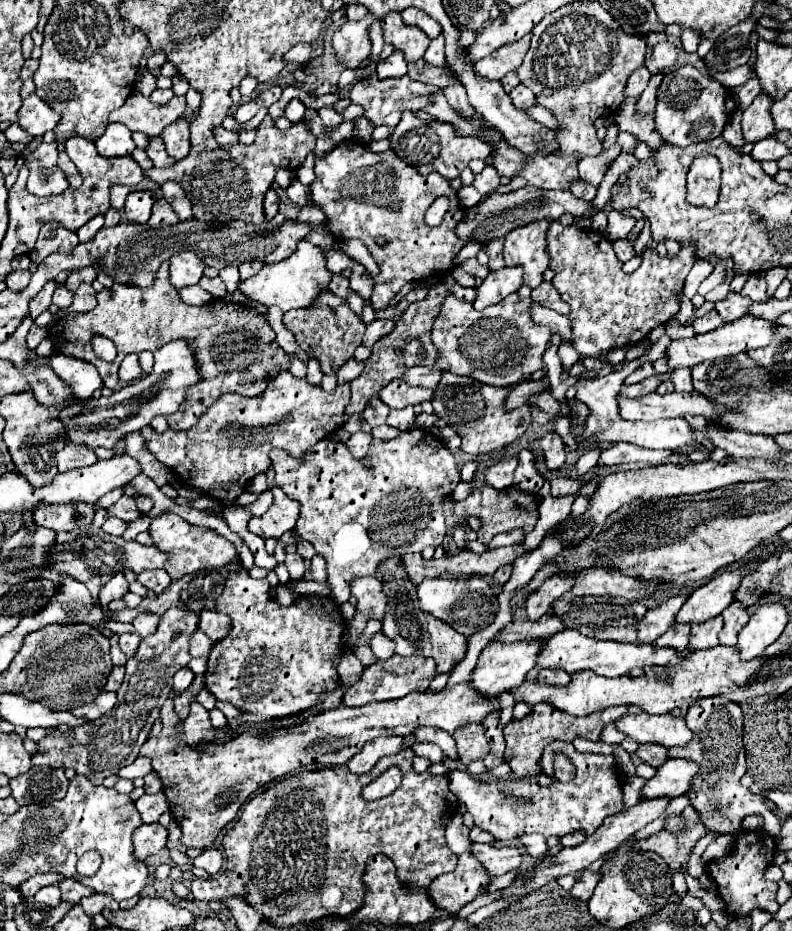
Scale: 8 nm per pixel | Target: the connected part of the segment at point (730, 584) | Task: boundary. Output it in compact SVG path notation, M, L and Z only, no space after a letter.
M748 564L710 578L688 596L676 616L676 622L706 622L722 614L722 610L732 604L732 594L736 594L736 586L740 586L740 578L744 578L744 574L748 574Z

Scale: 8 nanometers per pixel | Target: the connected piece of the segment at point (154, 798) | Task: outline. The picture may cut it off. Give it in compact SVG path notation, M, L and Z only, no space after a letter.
M162 792L158 794L144 794L136 800L136 808L144 822L156 822L162 812L168 810L168 800Z

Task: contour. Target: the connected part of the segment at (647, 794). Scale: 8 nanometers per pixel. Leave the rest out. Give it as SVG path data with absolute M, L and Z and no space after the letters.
M670 758L662 766L658 766L656 776L646 782L642 788L642 798L656 798L656 796L670 796L676 798L688 792L692 786L692 778L698 776L696 762L688 762L686 758Z

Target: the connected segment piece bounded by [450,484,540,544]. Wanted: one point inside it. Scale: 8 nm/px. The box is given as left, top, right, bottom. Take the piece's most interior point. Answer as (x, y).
(498, 510)

